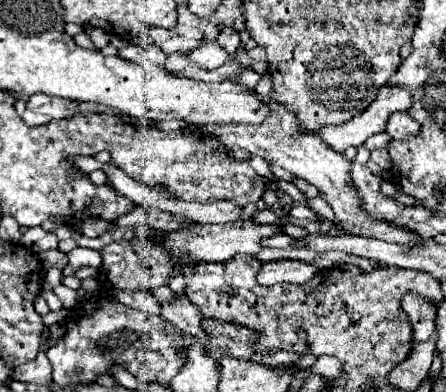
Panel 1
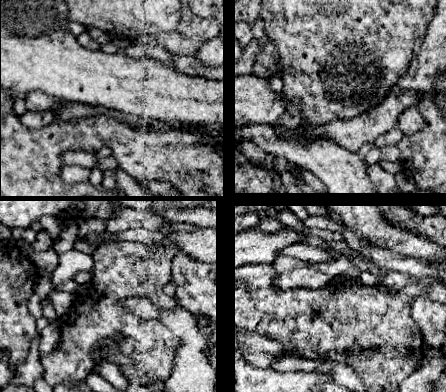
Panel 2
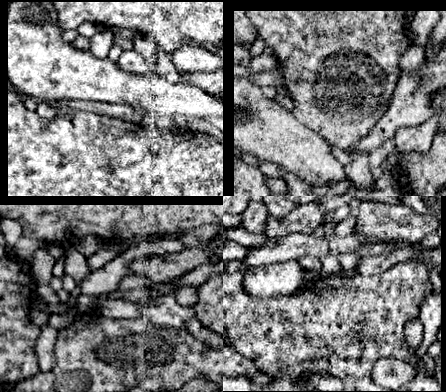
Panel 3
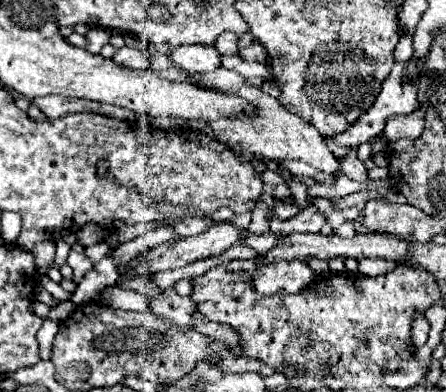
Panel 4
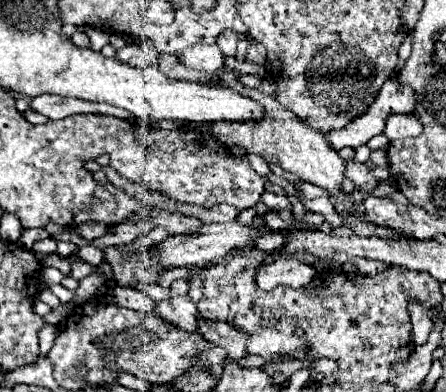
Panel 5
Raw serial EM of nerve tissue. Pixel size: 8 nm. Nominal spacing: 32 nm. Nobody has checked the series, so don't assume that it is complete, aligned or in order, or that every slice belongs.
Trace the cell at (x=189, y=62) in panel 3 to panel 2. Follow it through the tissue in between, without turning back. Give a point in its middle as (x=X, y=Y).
(x=213, y=54)

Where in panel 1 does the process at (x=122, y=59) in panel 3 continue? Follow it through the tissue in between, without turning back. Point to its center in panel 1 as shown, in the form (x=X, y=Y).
(x=139, y=54)

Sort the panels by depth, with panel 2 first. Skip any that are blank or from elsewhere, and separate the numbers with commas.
2, 1, 5, 4, 3

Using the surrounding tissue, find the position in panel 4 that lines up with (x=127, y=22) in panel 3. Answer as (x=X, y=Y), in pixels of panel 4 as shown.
(x=120, y=20)

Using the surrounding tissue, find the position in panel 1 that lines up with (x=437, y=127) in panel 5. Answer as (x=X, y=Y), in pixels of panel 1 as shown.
(x=437, y=127)

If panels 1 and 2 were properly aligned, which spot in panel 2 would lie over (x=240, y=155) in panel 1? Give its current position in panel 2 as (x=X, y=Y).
(x=252, y=152)

